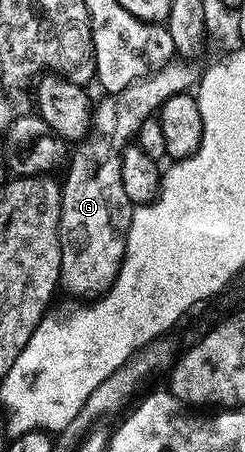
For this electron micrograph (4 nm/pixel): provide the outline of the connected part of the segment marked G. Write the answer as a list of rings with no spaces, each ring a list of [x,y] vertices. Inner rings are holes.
[[[170,60],[163,66],[157,67],[152,74],[143,76],[139,80],[135,80],[131,84],[127,84],[127,88],[123,88],[123,92],[115,92],[114,94],[102,97],[102,102],[96,103],[95,109],[91,114],[91,129],[84,139],[76,143],[75,149],[77,150],[68,159],[69,171],[65,174],[65,182],[63,178],[63,185],[61,186],[61,211],[59,212],[59,220],[57,221],[57,235],[59,236],[59,248],[61,249],[61,278],[59,286],[62,291],[64,289],[69,294],[93,294],[89,296],[97,296],[112,286],[113,281],[117,279],[117,273],[121,267],[121,258],[125,255],[125,232],[129,228],[129,221],[133,215],[133,203],[129,202],[127,193],[124,191],[123,180],[121,179],[121,160],[122,151],[125,149],[127,143],[130,141],[131,136],[136,135],[137,129],[141,127],[143,120],[149,118],[154,112],[160,111],[163,103],[171,100],[171,96],[176,94],[184,94],[194,89],[195,83],[198,81],[198,71],[193,71],[188,61],[185,60]]]

